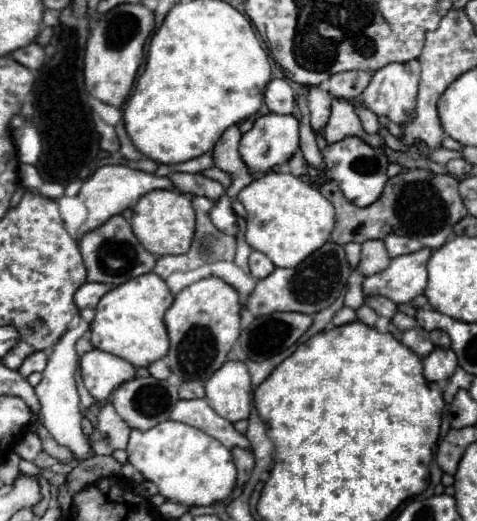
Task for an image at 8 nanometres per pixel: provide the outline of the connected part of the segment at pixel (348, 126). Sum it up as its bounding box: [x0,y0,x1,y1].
[322,100,382,146]

